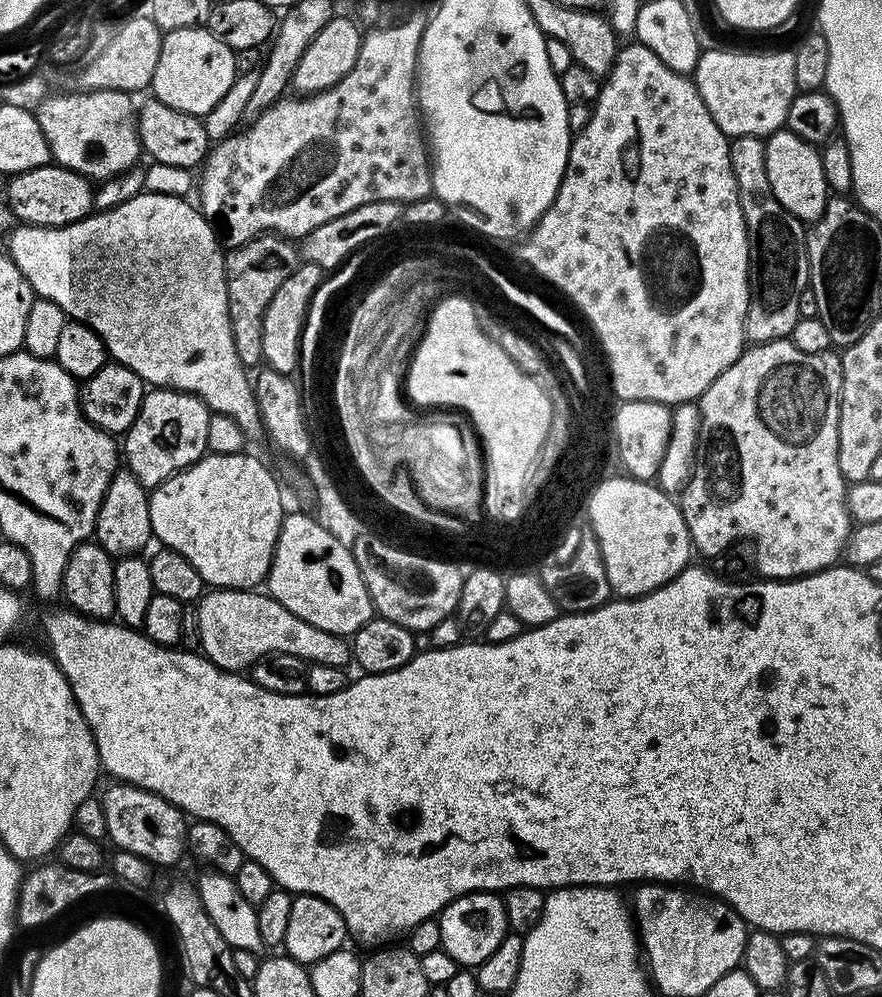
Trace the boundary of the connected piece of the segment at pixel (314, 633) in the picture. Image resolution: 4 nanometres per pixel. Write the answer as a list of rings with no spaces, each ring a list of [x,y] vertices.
[[[208,590],[200,597],[195,608],[196,632],[200,635],[201,644],[199,647],[203,655],[226,672],[243,673],[263,656],[271,656],[274,652],[296,656],[308,664],[338,666],[343,669],[347,669],[352,660],[352,650],[345,637],[330,634],[330,630],[318,630],[318,626],[310,626],[310,622],[302,622],[298,614],[290,614],[286,606],[260,590]]]

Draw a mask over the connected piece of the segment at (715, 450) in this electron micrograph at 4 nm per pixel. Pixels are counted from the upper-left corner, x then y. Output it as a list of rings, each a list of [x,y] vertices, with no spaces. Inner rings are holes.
[[[785,338],[775,340],[769,344],[758,344],[749,347],[741,354],[739,360],[734,361],[728,369],[722,374],[718,374],[718,378],[714,378],[714,382],[700,396],[698,407],[700,409],[700,442],[698,445],[698,459],[694,465],[691,481],[687,488],[679,493],[678,503],[680,512],[684,515],[684,521],[688,527],[688,533],[692,539],[693,549],[697,553],[700,552],[707,558],[713,558],[727,551],[733,544],[739,543],[741,540],[752,540],[757,548],[757,560],[754,563],[755,571],[766,580],[796,580],[800,576],[813,576],[815,572],[820,572],[823,568],[833,567],[843,557],[844,550],[848,546],[848,538],[852,535],[854,521],[851,514],[848,513],[848,490],[849,485],[846,483],[844,476],[838,470],[838,414],[840,413],[840,391],[842,390],[842,370],[840,369],[840,356],[835,351],[829,350],[822,354],[802,354],[802,350],[798,350],[798,346],[794,346],[791,339]]]

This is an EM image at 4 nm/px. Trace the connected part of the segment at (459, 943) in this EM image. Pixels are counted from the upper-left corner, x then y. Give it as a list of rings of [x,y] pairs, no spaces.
[[[471,892],[465,896],[459,896],[457,900],[450,902],[440,911],[438,919],[442,930],[441,949],[446,954],[450,954],[450,958],[454,958],[457,966],[463,966],[468,970],[475,970],[479,964],[486,962],[486,958],[490,958],[490,954],[494,954],[498,942],[502,942],[502,938],[510,931],[503,895],[494,892]]]

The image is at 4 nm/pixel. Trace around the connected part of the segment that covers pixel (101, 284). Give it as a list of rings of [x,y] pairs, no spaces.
[[[139,192],[130,202],[122,202],[122,206],[114,206],[104,211],[93,211],[83,216],[78,222],[67,224],[61,228],[39,228],[37,224],[20,224],[13,227],[7,233],[8,248],[7,255],[12,257],[13,262],[22,270],[26,282],[30,282],[33,293],[41,300],[53,300],[62,306],[62,310],[74,320],[82,324],[88,324],[102,338],[109,357],[115,363],[134,370],[144,379],[145,385],[157,388],[170,388],[183,392],[189,396],[196,396],[203,404],[208,405],[209,413],[226,414],[242,426],[245,437],[260,436],[262,425],[260,422],[260,411],[256,401],[253,381],[250,379],[249,369],[242,362],[238,362],[238,350],[234,350],[234,334],[230,330],[230,314],[226,302],[226,278],[224,277],[224,252],[218,233],[203,212],[191,199],[182,196],[171,196],[170,194],[154,194],[153,192]]]

